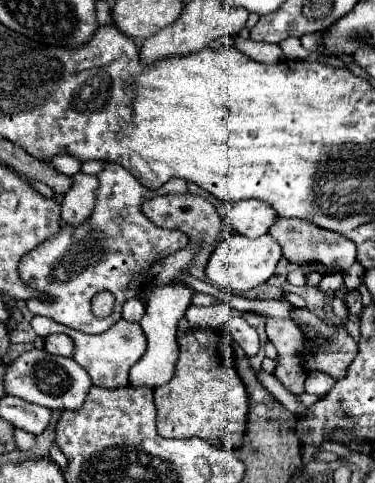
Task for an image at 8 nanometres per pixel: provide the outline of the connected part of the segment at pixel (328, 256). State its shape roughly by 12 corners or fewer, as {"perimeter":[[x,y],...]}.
{"perimeter":[[301,218],[269,232],[283,258],[345,270],[357,260],[349,238]]}

